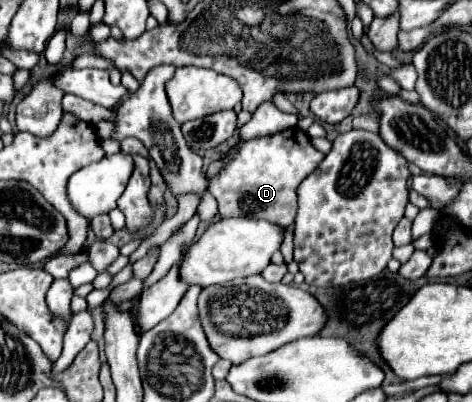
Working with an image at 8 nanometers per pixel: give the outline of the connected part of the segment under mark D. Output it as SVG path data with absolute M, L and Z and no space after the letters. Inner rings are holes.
M299 128L283 130L273 136L241 140L233 146L227 166L209 182L209 192L219 202L221 218L261 218L287 228L297 212L297 186L325 158Z

